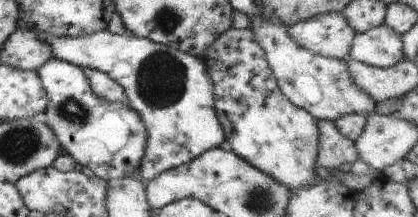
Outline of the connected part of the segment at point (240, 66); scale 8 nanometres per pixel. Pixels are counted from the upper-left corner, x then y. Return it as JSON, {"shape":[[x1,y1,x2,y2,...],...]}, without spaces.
{"shape":[[249,28,223,31,203,52,200,61,206,66,206,73,213,89,213,106,222,128,224,140,230,144,230,151,241,157,248,165,265,173,275,182,294,193,300,188,314,185,317,180,315,159,318,149,317,121,303,109,292,105,276,85,265,53,255,40]]}

